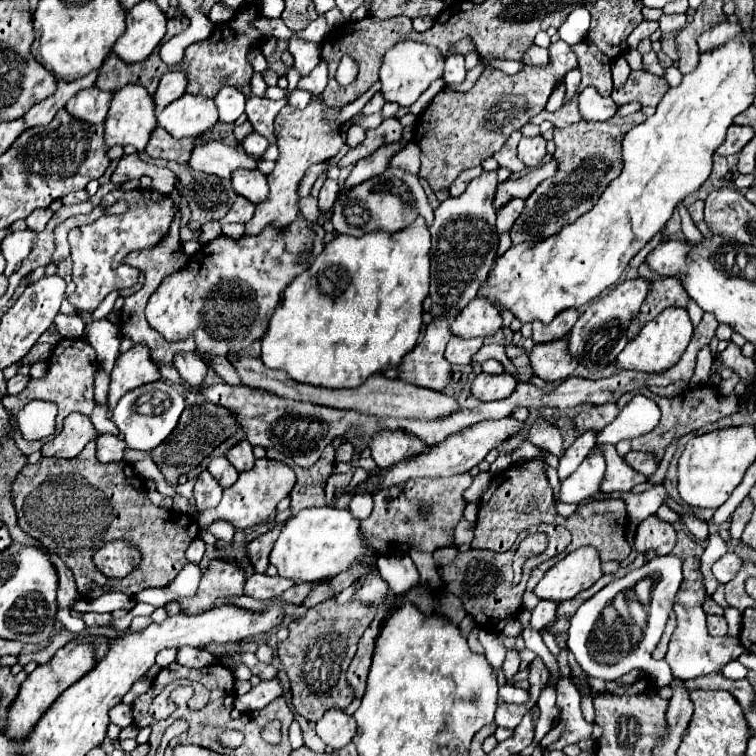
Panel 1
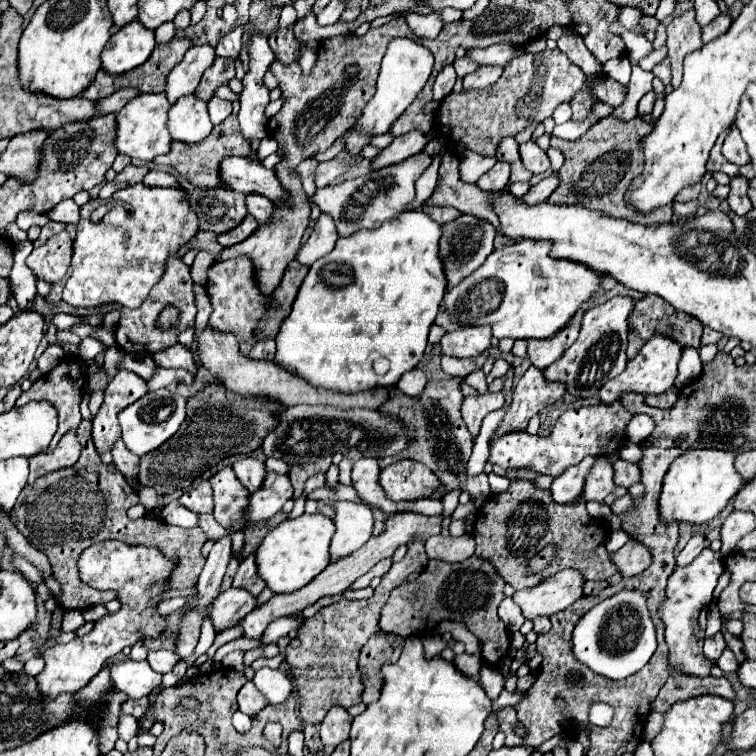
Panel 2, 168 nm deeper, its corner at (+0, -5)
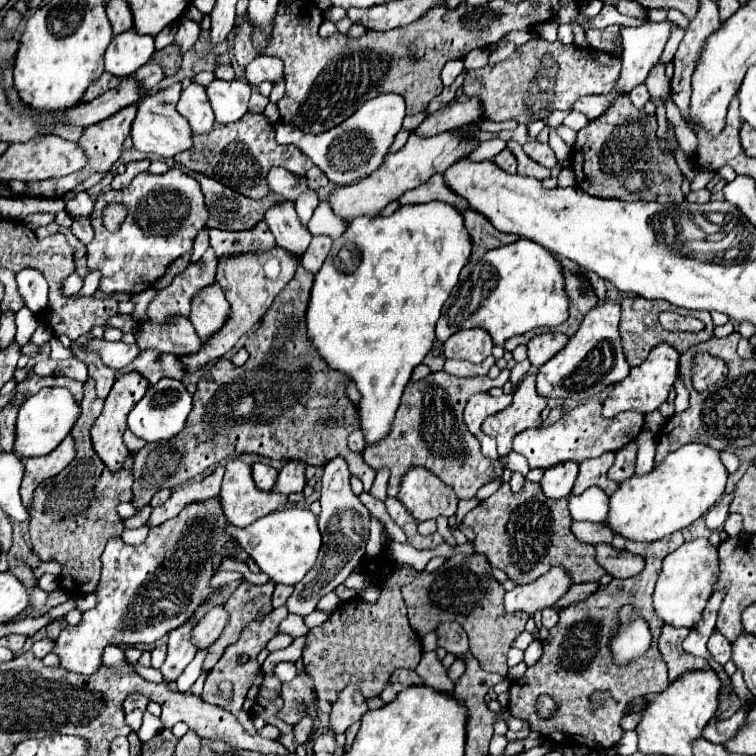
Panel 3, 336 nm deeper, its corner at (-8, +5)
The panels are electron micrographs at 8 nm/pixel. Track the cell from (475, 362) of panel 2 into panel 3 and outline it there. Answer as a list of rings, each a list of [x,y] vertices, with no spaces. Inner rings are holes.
[[[488,356],[480,366],[474,366],[472,362],[462,362],[462,360],[446,360],[444,372],[460,378],[474,378],[474,376],[486,376],[492,364],[494,364],[492,356]]]

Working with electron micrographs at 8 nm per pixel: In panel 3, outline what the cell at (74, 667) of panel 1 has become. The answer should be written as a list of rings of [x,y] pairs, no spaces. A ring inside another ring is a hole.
[[[216,496],[206,502],[192,502],[184,506],[184,510],[176,518],[166,520],[162,526],[150,530],[146,542],[140,546],[128,546],[122,542],[122,538],[112,538],[102,552],[102,576],[94,592],[98,602],[96,608],[84,612],[82,620],[76,626],[66,626],[56,640],[54,652],[60,656],[62,668],[90,676],[102,664],[102,652],[108,644],[154,644],[156,640],[164,638],[168,632],[190,620],[202,604],[206,604],[214,594],[220,592],[220,588],[210,586],[210,580],[218,572],[218,566],[212,558],[220,556],[222,562],[224,558],[232,556],[228,542],[234,540],[234,536],[226,532],[226,526],[228,520],[222,512],[220,496]]]

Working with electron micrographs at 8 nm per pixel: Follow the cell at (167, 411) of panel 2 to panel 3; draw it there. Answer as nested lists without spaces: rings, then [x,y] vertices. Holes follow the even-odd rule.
[[[164,378],[158,384],[150,386],[146,396],[132,408],[132,412],[128,414],[128,428],[146,442],[170,440],[184,428],[190,410],[192,410],[192,396],[188,394],[186,386],[180,380]]]

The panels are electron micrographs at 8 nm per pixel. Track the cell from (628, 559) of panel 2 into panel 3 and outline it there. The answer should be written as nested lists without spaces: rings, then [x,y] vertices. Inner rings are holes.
[[[598,544],[596,546],[596,562],[610,574],[612,578],[632,578],[644,570],[642,558],[636,558],[636,554],[622,552],[618,554],[610,544]]]

